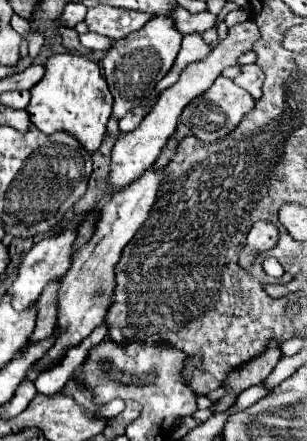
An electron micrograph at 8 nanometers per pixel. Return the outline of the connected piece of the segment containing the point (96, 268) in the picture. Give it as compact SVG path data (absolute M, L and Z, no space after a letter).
M146 170L140 180L132 182L128 188L124 188L122 192L114 194L114 198L104 202L102 218L96 224L94 236L86 246L82 246L82 250L74 252L74 262L70 270L62 276L56 342L48 350L48 354L36 362L36 366L48 366L54 360L62 358L70 344L80 344L98 324L104 322L104 316L112 304L112 294L114 294L114 268L120 262L122 248L132 240L136 230L148 218L156 202L160 180L162 180L162 170Z

